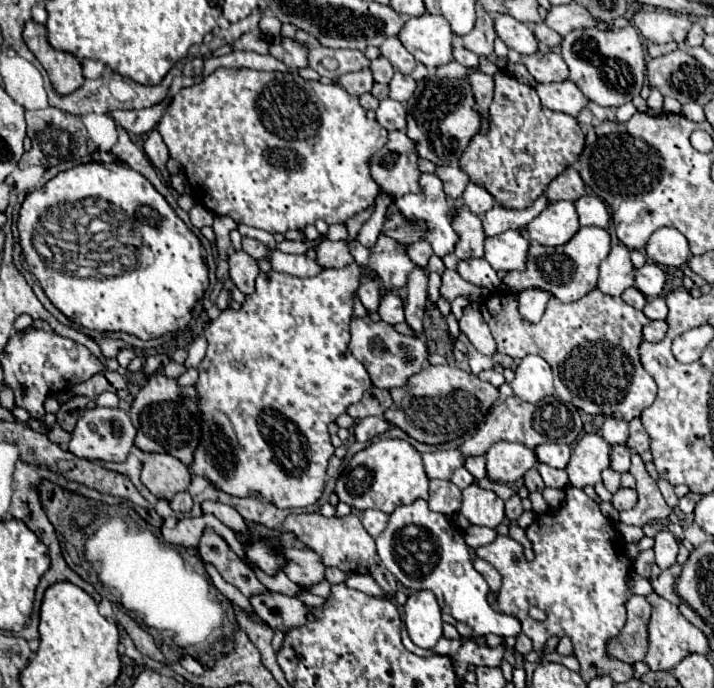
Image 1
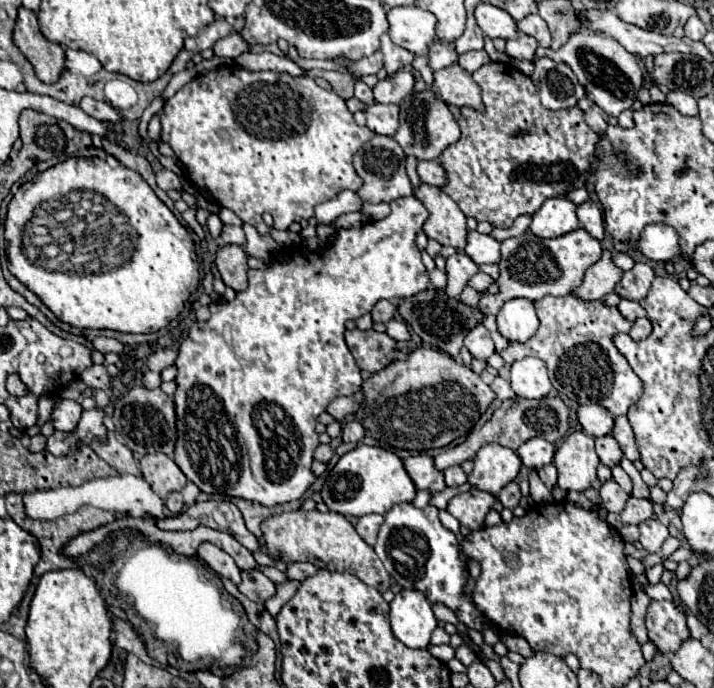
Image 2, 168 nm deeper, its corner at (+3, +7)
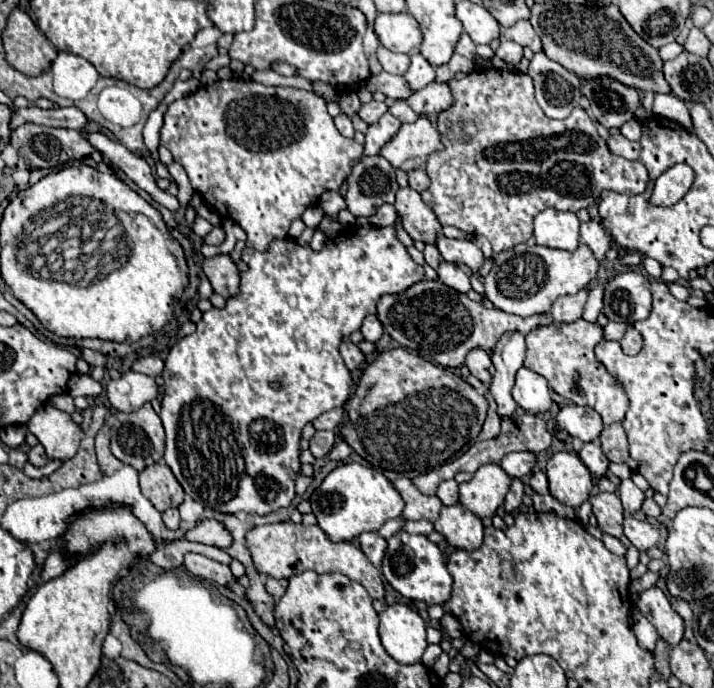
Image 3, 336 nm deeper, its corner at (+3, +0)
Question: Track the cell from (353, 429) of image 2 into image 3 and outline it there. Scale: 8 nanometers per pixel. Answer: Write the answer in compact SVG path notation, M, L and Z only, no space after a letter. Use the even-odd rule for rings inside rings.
M337 441L337 445L329 453L329 459L333 459L333 461L345 461L351 453L353 453L353 449L345 441Z

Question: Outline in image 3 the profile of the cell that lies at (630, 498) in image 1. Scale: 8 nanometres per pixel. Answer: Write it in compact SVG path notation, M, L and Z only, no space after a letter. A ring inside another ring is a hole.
M599 493L589 499L593 505L593 513L603 533L621 537L623 535L623 505L615 493Z

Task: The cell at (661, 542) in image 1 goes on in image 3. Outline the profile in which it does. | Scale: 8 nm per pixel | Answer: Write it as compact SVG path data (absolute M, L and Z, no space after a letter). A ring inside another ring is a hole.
M629 517L623 521L623 529L625 529L625 537L639 551L647 551L651 547L657 547L657 543L659 543L659 531L649 521L637 521L637 519Z

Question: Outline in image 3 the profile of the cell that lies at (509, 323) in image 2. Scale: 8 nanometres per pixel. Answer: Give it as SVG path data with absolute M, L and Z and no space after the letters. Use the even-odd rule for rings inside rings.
M507 331L497 341L497 345L491 351L491 361L495 365L495 375L491 379L491 395L497 401L497 409L501 417L513 415L517 409L517 403L511 397L511 389L515 383L515 373L519 367L523 367L527 353L525 335L519 331Z

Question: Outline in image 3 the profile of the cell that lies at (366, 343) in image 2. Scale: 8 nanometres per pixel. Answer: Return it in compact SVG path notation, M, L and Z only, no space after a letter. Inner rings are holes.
M351 341L341 343L339 351L341 351L341 355L343 355L343 361L345 361L347 369L351 369L351 371L359 369L359 367L361 367L361 363L365 361L365 353L363 353L355 343L351 343Z

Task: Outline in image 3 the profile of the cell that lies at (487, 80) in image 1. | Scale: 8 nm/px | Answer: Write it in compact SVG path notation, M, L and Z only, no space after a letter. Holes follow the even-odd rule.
M437 81L429 83L427 87L419 89L407 99L407 103L415 113L427 115L427 117L437 117L441 111L449 109L453 101L455 99L449 83L437 83Z

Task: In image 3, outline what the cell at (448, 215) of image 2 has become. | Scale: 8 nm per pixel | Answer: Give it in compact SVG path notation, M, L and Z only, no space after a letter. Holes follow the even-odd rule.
M399 189L395 209L403 219L403 229L415 239L423 243L435 245L439 239L439 231L443 229L435 211L421 199L421 195L411 189Z

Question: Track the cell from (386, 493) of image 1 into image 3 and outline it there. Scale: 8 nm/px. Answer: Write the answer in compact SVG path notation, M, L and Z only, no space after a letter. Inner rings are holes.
M341 463L311 495L311 507L319 527L335 541L351 541L363 531L379 531L385 521L403 513L405 501L393 483L379 471L361 463Z

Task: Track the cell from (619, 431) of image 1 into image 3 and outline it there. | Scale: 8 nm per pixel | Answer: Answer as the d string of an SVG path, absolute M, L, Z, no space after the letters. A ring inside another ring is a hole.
M567 405L557 413L557 423L565 429L571 437L581 439L583 443L595 441L603 431L601 415L591 407Z

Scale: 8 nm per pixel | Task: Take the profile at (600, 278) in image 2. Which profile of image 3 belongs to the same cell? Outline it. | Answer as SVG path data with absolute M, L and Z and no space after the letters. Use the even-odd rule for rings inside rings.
M419 281L415 287L409 287L407 291L399 295L383 295L379 299L377 307L377 317L383 323L383 329L403 347L417 351L423 359L435 361L441 367L455 369L463 365L467 351L475 347L483 347L491 351L497 343L497 339L505 331L521 331L527 335L533 327L539 323L549 323L549 321L563 321L563 323L573 323L583 315L585 303L587 303L589 291L581 289L573 295L563 295L559 297L551 311L547 315L533 315L533 317L519 317L511 315L499 309L485 309L477 301L471 301L465 293L451 291L451 287L443 287L439 281Z

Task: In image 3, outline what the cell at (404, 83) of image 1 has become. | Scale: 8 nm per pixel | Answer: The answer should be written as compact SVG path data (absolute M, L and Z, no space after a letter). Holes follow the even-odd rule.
M369 101L369 103L365 103L361 109L359 109L359 115L361 115L361 119L365 121L365 123L377 123L379 121L379 117L387 111L389 107L387 107L387 103L379 103L379 101Z

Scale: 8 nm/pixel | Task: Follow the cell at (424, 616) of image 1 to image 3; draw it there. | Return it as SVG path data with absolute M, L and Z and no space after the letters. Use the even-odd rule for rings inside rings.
M395 603L387 607L379 617L379 635L385 651L395 661L405 665L421 661L421 655L427 647L427 623L417 613L417 609L405 603Z

